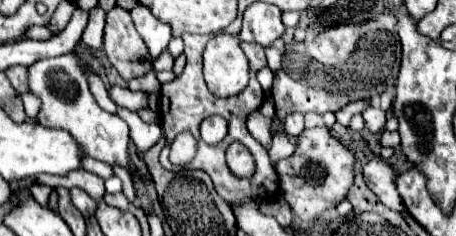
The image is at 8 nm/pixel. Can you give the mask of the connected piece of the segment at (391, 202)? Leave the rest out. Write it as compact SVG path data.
M375 157L371 159L365 167L363 167L363 177L367 187L379 197L379 201L383 205L387 205L393 211L403 211L405 205L397 193L397 169L393 165L389 165L385 159Z

